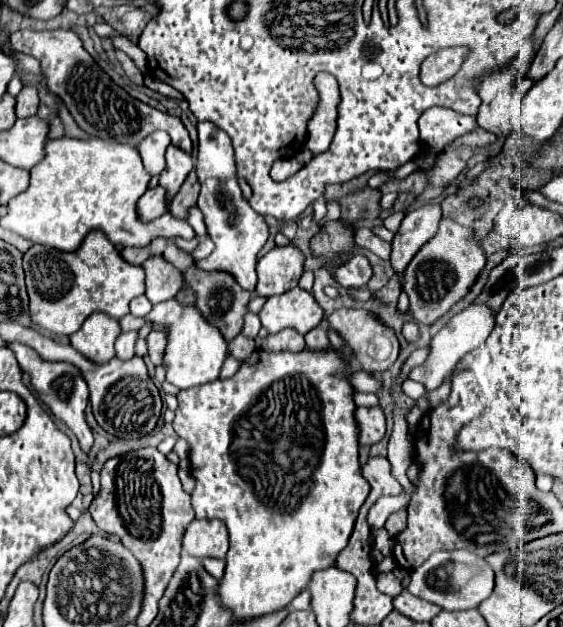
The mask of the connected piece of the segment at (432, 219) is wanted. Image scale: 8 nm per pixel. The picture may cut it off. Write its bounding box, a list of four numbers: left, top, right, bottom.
[392,202,442,272]

